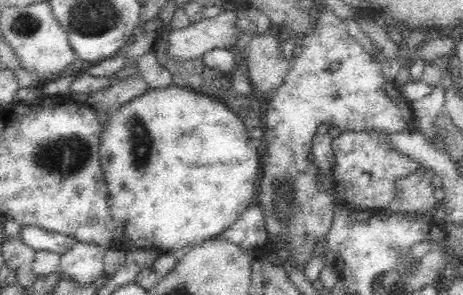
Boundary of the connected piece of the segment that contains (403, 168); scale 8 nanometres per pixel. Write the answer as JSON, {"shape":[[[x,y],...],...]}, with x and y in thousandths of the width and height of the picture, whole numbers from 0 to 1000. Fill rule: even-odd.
{"shape":[[[741,441],[730,464],[717,471],[717,512],[728,559],[717,580],[717,617],[728,661],[728,688],[749,698],[765,715],[821,708],[844,685],[853,654],[853,620],[896,576],[911,569],[907,553],[866,519],[842,485],[842,451],[827,444],[758,444]]]}

